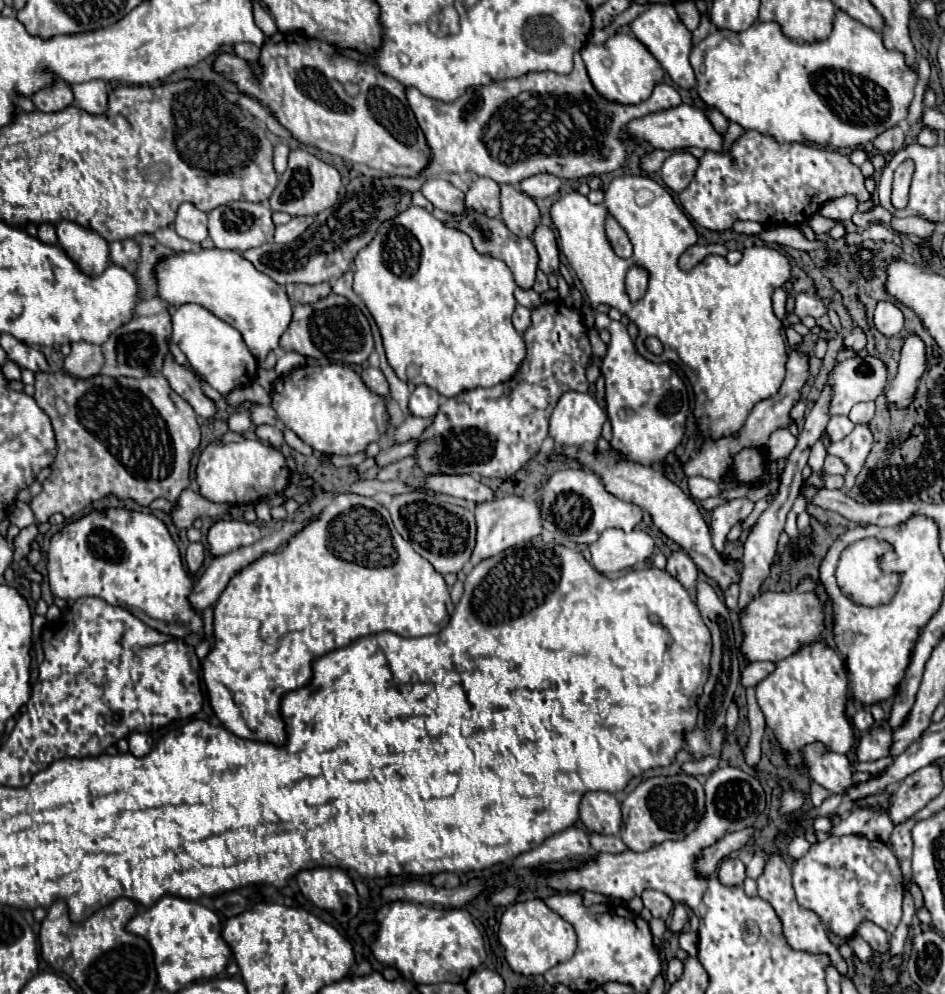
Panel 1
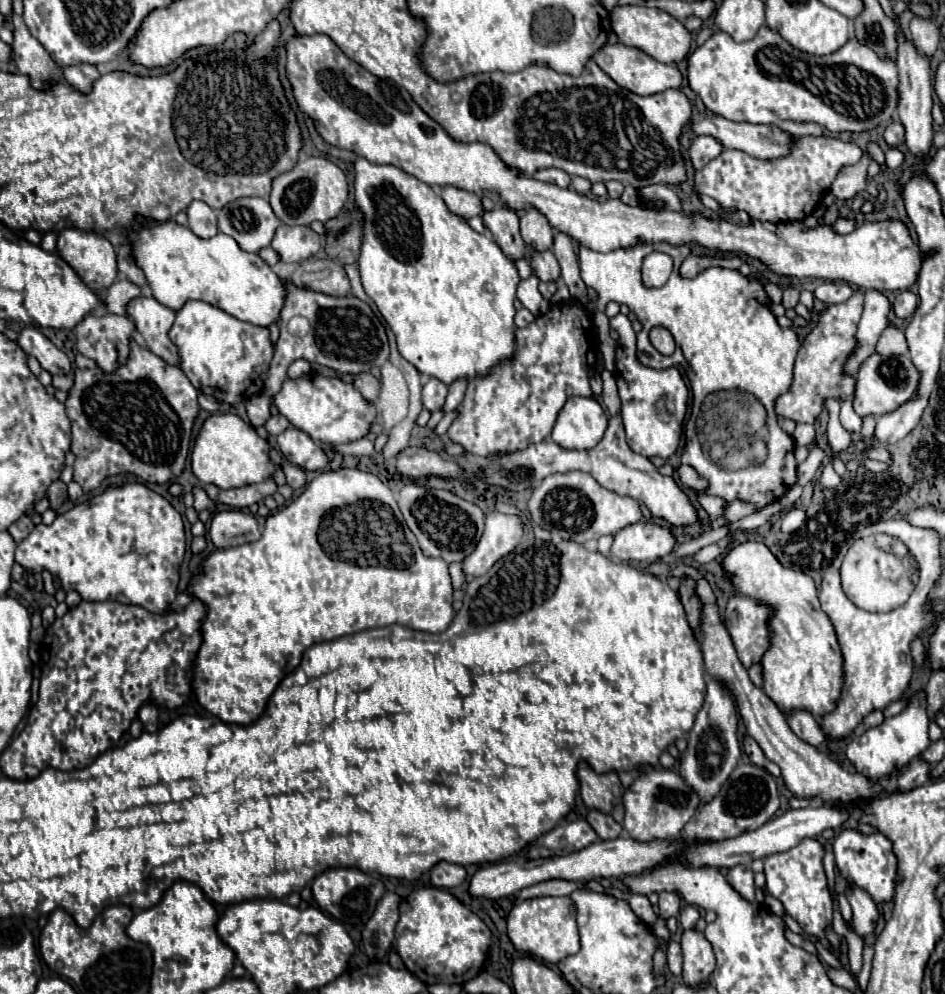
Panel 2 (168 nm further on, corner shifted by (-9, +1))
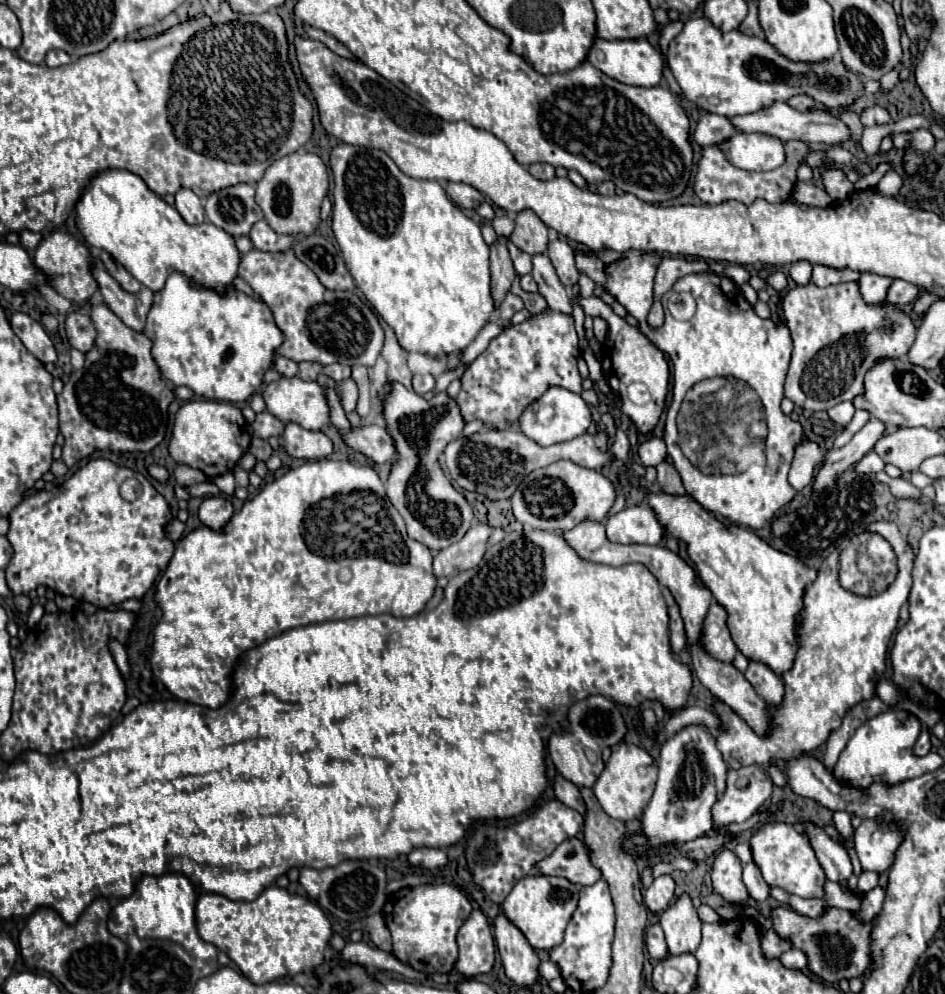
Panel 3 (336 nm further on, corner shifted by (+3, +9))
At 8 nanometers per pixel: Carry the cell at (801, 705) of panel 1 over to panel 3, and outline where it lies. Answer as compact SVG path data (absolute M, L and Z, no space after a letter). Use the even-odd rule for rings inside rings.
M649 489L645 503L655 511L665 531L687 545L701 583L727 611L727 627L737 649L747 659L769 665L777 675L785 673L797 653L795 627L805 587L811 583L811 569L799 557L773 549L753 531L715 519L687 493L671 495Z

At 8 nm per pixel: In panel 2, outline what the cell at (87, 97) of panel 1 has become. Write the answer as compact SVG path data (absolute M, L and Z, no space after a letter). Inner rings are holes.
M73 65L73 67L63 69L63 77L73 89L83 91L83 93L91 93L95 79L99 79L101 75L95 65Z

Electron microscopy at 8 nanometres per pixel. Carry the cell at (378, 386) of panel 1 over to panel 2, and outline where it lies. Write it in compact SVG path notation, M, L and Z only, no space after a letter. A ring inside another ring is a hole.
M359 373L359 375L355 377L355 387L363 393L365 399L377 401L379 391L381 391L381 381L375 379L371 373Z

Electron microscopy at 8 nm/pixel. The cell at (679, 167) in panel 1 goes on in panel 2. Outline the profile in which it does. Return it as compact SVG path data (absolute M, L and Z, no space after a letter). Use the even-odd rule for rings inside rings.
M695 137L689 147L689 161L695 171L703 169L711 159L715 159L723 147L713 137Z

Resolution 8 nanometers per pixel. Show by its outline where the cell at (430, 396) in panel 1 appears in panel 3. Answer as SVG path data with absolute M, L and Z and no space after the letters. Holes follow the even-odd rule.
M415 375L413 377L413 391L419 395L427 395L429 391L433 391L435 387L435 379L433 375Z

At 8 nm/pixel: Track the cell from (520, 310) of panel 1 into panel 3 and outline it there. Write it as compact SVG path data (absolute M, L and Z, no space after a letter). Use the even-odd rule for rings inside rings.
M509 293L509 295L503 299L501 307L499 307L499 317L501 317L503 325L507 325L507 323L511 321L513 313L517 313L517 311L521 311L521 309L523 309L523 299L521 299L519 295L515 295L515 293Z

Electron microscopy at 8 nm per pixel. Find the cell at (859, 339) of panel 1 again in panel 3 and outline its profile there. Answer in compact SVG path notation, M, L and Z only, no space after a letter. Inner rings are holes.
M863 273L859 279L859 287L861 287L861 295L867 303L881 303L887 295L889 285L893 283L893 279L887 279L883 275L871 275L871 273Z

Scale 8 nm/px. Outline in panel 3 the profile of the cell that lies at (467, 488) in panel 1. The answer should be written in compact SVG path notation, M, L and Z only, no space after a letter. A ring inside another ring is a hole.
M361 425L349 431L343 431L343 441L351 449L363 453L373 463L383 463L395 459L393 439L385 427L379 425Z

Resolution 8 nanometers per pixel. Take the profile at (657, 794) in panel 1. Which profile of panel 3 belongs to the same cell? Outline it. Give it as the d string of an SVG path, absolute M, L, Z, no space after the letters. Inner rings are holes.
M621 743L619 747L613 749L609 761L605 763L605 769L597 777L593 785L593 793L609 817L619 819L619 821L631 821L631 819L641 817L643 807L649 803L653 795L655 779L657 779L655 759L645 749L633 743Z

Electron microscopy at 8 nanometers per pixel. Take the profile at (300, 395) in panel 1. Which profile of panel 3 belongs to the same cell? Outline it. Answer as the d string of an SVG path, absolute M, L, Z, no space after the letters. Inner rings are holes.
M281 377L263 387L263 399L267 411L283 423L299 423L311 431L319 431L329 423L329 407L315 381Z

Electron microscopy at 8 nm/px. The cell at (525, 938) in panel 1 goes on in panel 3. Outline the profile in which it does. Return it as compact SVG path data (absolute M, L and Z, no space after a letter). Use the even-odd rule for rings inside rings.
M525 875L503 901L503 913L523 931L533 949L553 949L563 943L565 927L577 907L579 887L563 877L551 875Z

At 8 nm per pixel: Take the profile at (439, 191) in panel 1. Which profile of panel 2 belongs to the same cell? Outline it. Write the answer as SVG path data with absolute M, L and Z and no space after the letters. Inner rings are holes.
M447 185L441 189L441 199L445 201L445 205L449 207L449 211L453 211L455 215L461 217L475 217L483 213L483 205L481 199L475 193L463 191L459 187Z

